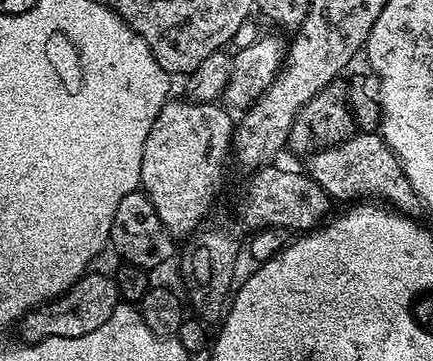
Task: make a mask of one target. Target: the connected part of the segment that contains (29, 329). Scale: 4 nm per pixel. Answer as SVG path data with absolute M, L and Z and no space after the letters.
M94 272L83 273L82 278L75 285L70 286L61 297L29 309L20 318L21 340L33 343L43 341L46 337L79 337L88 335L88 331L96 331L100 323L108 323L112 311L116 311L116 307L120 304L118 283L113 276L105 277L102 273Z

